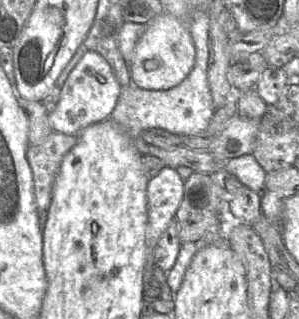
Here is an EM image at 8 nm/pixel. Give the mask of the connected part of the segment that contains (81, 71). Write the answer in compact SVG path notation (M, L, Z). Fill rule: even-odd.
M86 51L65 81L57 107L48 113L52 131L77 135L84 128L106 120L112 115L120 93L121 86L108 62L97 52Z

